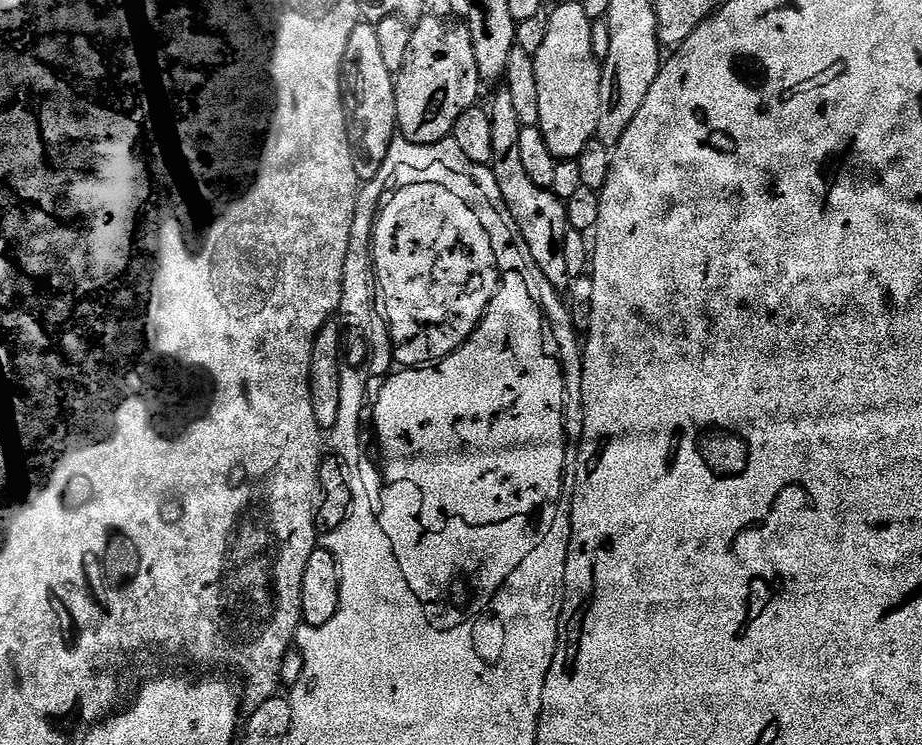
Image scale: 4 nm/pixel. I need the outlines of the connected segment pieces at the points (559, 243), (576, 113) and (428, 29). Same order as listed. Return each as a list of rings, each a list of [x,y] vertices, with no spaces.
[[[500,90],[500,93],[493,98],[488,117],[490,126],[494,130],[491,174],[496,179],[503,203],[506,205],[507,215],[516,219],[516,225],[521,230],[526,230],[526,239],[532,250],[534,266],[541,270],[544,278],[557,291],[567,291],[572,277],[567,269],[564,253],[564,237],[568,228],[568,213],[565,205],[551,190],[545,190],[542,186],[534,186],[534,182],[530,182],[530,178],[526,175],[526,169],[522,167],[522,158],[518,150],[521,126],[510,94],[506,90]]]
[[[579,2],[572,4],[560,4],[556,9],[548,12],[548,25],[546,26],[546,39],[542,41],[542,46],[534,53],[536,62],[536,73],[538,74],[538,118],[540,133],[542,138],[546,138],[546,146],[550,146],[550,154],[556,156],[557,161],[576,160],[582,154],[586,144],[591,140],[597,139],[600,130],[600,69],[601,61],[596,59],[594,46],[592,45],[592,26],[593,20],[586,18],[586,10],[582,10]]]
[[[425,15],[423,19],[419,21],[413,27],[412,37],[410,38],[410,50],[406,50],[406,62],[402,66],[400,72],[395,73],[394,79],[396,82],[396,127],[399,135],[407,141],[409,144],[437,144],[439,140],[447,140],[451,137],[454,126],[458,122],[458,118],[462,118],[462,114],[466,114],[466,110],[477,107],[478,101],[476,100],[480,96],[480,87],[482,87],[482,81],[480,78],[480,71],[478,70],[478,61],[474,58],[474,42],[470,38],[470,30],[467,23],[460,22],[460,24],[448,24],[447,19],[439,16]]]

